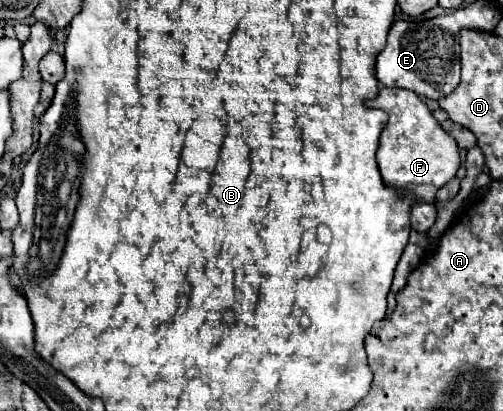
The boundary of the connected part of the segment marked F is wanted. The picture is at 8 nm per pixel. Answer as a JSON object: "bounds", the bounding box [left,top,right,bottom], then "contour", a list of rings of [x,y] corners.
{"bounds":[365,87,459,203],"contour":[[[381,87],[375,99],[365,101],[367,107],[383,109],[389,115],[389,121],[381,133],[377,163],[381,177],[387,187],[413,195],[417,203],[433,203],[435,193],[455,179],[459,169],[459,149],[453,137],[449,137],[437,119],[423,103],[423,99],[407,89],[387,89]]]}

